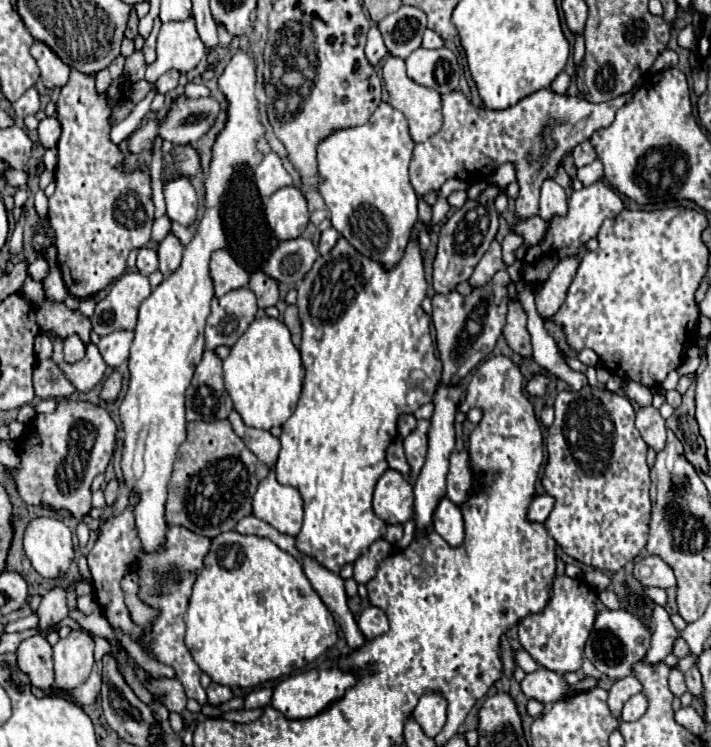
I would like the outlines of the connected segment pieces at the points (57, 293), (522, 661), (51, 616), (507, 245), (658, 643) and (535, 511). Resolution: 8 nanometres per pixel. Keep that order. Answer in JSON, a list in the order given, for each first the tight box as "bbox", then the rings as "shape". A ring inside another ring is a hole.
[{"bbox":[43,266,67,302],"shape":[[[51,266],[51,272],[43,280],[43,286],[45,286],[45,292],[47,292],[49,300],[55,300],[55,302],[63,302],[65,300],[67,288],[63,284],[63,278],[61,278],[61,272],[59,272],[57,266]]]},{"bbox":[517,650,539,674],"shape":[[[519,650],[517,652],[517,664],[525,670],[525,674],[531,674],[531,672],[535,672],[539,668],[539,664],[525,650]]]},{"bbox":[37,586,67,630],"shape":[[[55,586],[51,588],[43,598],[37,608],[39,614],[39,628],[45,630],[51,624],[61,622],[67,616],[67,602],[65,602],[65,588]]]},{"bbox":[503,230,523,266],"shape":[[[511,230],[503,240],[503,262],[507,266],[511,266],[515,262],[515,252],[519,246],[523,246],[523,236]]]},{"bbox":[647,606,681,662],"shape":[[[655,606],[653,610],[653,638],[651,638],[651,650],[647,652],[647,662],[661,662],[665,660],[675,646],[675,640],[681,636],[675,624],[671,622],[671,616],[665,608]]]},{"bbox":[527,494,555,522],"shape":[[[541,494],[531,502],[527,516],[533,522],[543,522],[551,514],[553,506],[555,506],[555,500],[551,500],[551,496],[547,496],[547,494]]]}]

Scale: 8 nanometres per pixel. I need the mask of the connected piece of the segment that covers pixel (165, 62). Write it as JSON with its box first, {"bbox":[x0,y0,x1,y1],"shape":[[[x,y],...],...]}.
{"bbox":[145,16,207,84],"shape":[[[193,16],[187,20],[161,24],[157,36],[157,60],[151,66],[147,66],[145,80],[153,84],[161,74],[165,74],[171,68],[189,72],[201,62],[205,52],[207,50],[205,44],[199,40]]]}

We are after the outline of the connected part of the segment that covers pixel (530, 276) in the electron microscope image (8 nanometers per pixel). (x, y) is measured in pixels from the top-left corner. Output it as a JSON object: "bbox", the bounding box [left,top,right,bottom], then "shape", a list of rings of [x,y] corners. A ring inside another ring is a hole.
{"bbox":[523,180,623,284],"shape":[[[597,180],[595,184],[591,186],[583,186],[581,190],[577,192],[571,192],[569,196],[569,212],[565,218],[553,218],[549,224],[547,224],[547,236],[541,244],[533,246],[527,250],[525,258],[523,258],[523,280],[529,282],[529,284],[541,284],[543,280],[547,280],[549,272],[555,268],[555,264],[559,260],[563,260],[565,256],[569,254],[575,254],[579,252],[579,248],[589,240],[589,238],[595,238],[603,220],[607,218],[615,218],[619,212],[623,210],[623,202],[619,198],[619,194],[603,184],[601,180]]]}

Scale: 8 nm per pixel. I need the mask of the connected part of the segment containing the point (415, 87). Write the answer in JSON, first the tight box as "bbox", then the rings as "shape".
{"bbox":[383,54,441,142],"shape":[[[387,54],[385,62],[383,62],[383,80],[385,80],[385,88],[389,92],[389,104],[393,108],[397,108],[399,112],[403,112],[403,116],[409,122],[409,132],[411,138],[415,142],[425,142],[427,138],[431,138],[435,132],[439,132],[441,128],[441,96],[431,90],[425,88],[421,84],[415,84],[415,80],[411,80],[405,72],[405,60]]]}

